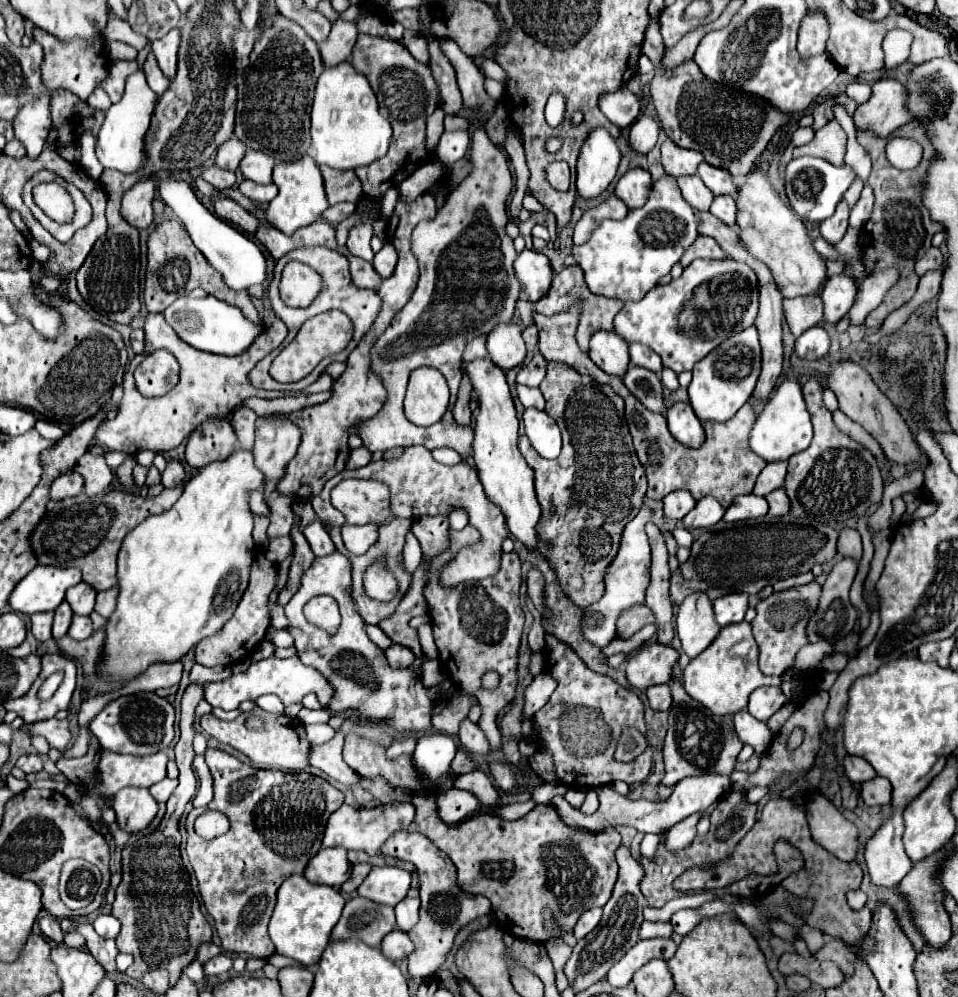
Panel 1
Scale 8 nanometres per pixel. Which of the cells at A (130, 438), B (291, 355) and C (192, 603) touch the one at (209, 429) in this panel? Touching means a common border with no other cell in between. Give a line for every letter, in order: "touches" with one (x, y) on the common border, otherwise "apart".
A: touches (205, 421)
B: apart
C: touches (216, 460)

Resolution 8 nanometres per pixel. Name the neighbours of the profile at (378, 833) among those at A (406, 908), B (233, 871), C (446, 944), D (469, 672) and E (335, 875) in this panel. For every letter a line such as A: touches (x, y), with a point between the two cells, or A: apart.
A: apart
B: touches (326, 823)
C: touches (389, 838)
D: apart
E: touches (336, 846)

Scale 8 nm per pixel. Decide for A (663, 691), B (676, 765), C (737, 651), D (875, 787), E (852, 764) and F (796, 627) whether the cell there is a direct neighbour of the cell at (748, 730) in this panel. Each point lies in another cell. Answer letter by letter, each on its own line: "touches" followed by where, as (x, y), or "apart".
A: apart
B: touches (736, 732)
C: touches (738, 711)
D: apart
E: apart
F: apart

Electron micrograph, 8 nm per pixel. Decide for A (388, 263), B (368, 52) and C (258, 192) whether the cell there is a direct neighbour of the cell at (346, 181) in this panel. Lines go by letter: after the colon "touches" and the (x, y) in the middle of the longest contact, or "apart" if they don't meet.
A: apart
B: touches (360, 182)
C: apart

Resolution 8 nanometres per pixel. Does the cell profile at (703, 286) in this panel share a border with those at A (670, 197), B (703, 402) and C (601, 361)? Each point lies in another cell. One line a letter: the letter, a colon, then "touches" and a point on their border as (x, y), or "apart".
A: touches (642, 297)
B: touches (719, 346)
C: touches (620, 336)

